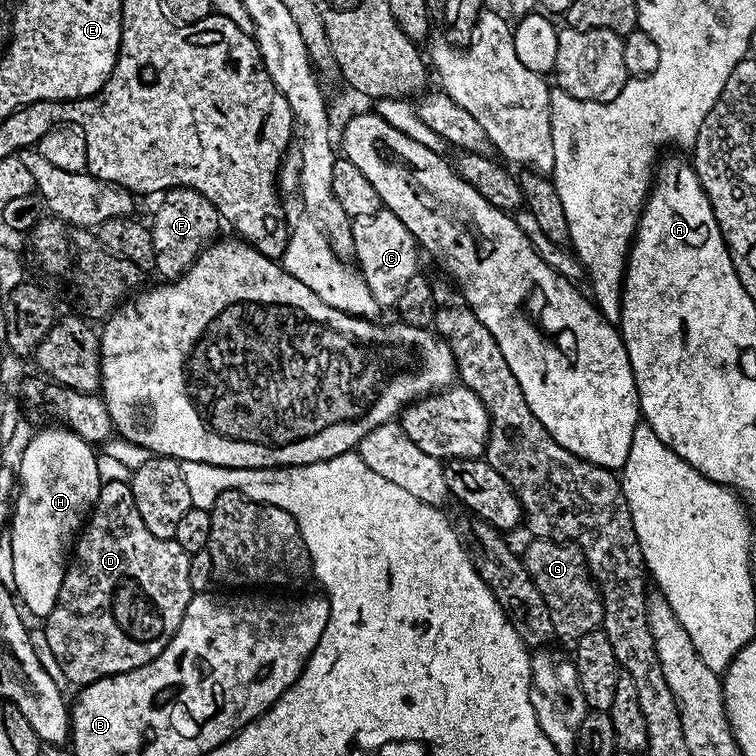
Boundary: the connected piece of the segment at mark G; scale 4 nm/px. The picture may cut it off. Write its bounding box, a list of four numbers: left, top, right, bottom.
[522,539,604,646]

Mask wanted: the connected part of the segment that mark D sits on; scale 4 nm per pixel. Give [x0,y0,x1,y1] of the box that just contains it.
[43,482,194,686]

